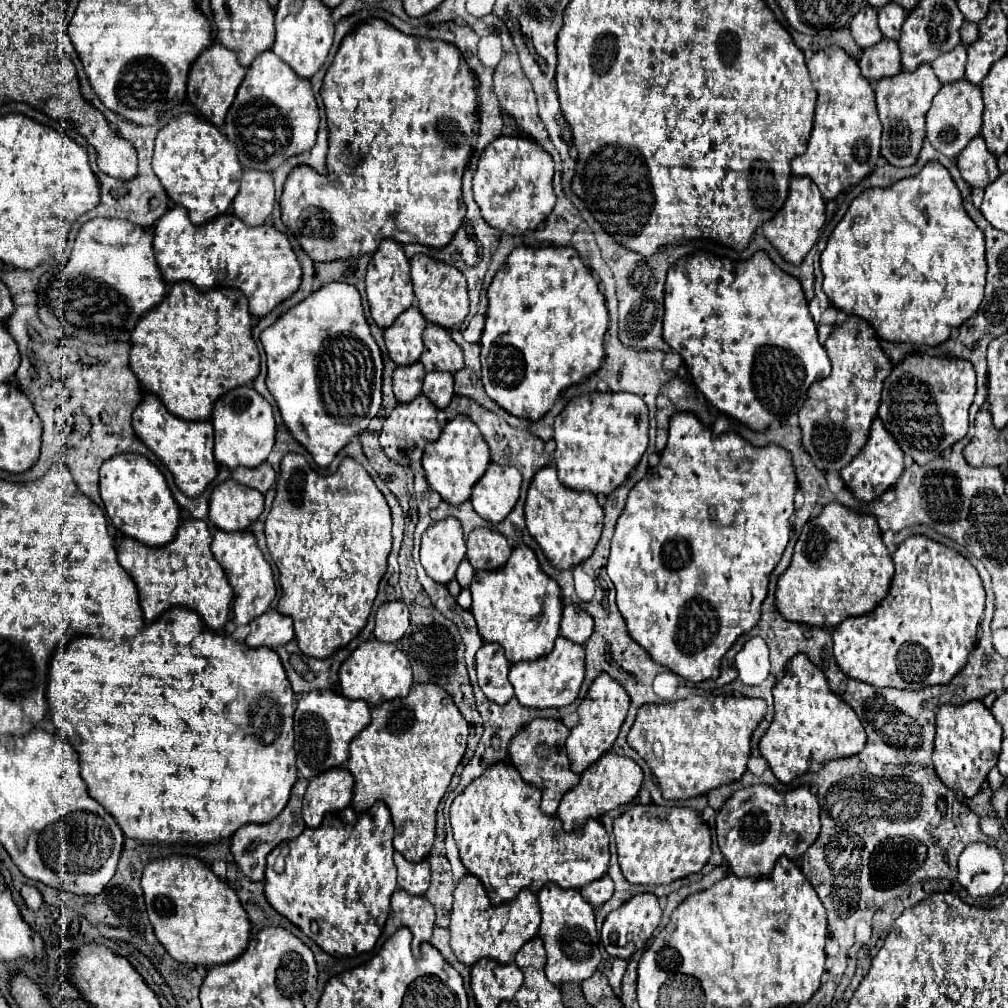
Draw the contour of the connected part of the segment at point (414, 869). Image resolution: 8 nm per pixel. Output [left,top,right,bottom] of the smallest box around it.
[394,853,430,895]

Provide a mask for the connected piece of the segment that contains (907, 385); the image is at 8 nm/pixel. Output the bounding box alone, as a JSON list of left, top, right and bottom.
[878,355,976,465]

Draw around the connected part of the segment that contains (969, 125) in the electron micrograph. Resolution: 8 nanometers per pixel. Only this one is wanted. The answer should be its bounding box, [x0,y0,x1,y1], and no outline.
[926,79,982,159]

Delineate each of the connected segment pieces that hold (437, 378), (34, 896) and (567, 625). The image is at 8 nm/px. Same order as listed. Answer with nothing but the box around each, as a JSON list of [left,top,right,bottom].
[[422,371,454,409],[20,885,42,911],[560,603,594,645]]

